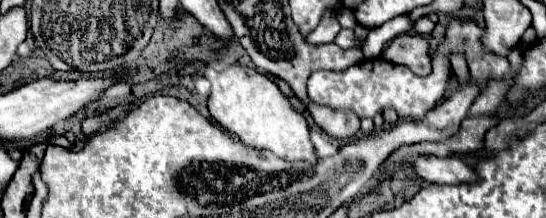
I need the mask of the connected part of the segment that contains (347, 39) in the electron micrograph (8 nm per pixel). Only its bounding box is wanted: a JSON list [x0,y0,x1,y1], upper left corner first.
[335,29,355,49]

